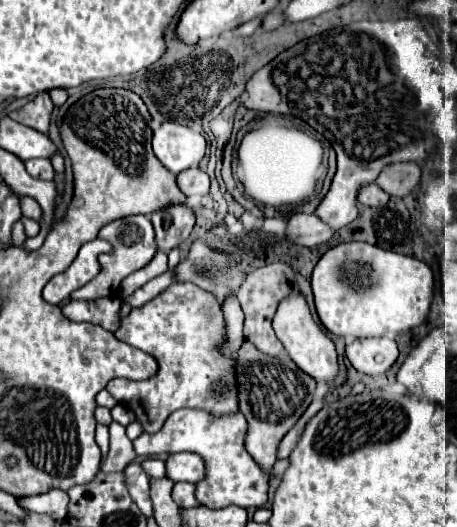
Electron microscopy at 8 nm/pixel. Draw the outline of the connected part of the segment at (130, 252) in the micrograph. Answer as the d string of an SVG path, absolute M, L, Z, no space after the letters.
M136 215L136 217L124 217L124 219L116 219L108 225L104 225L98 233L100 239L112 243L112 251L106 255L100 255L100 273L86 283L82 289L74 291L70 295L70 299L76 301L96 301L102 297L114 297L120 289L120 283L134 271L142 269L146 263L150 263L150 259L156 253L156 243L154 243L154 229L148 217L144 215Z

